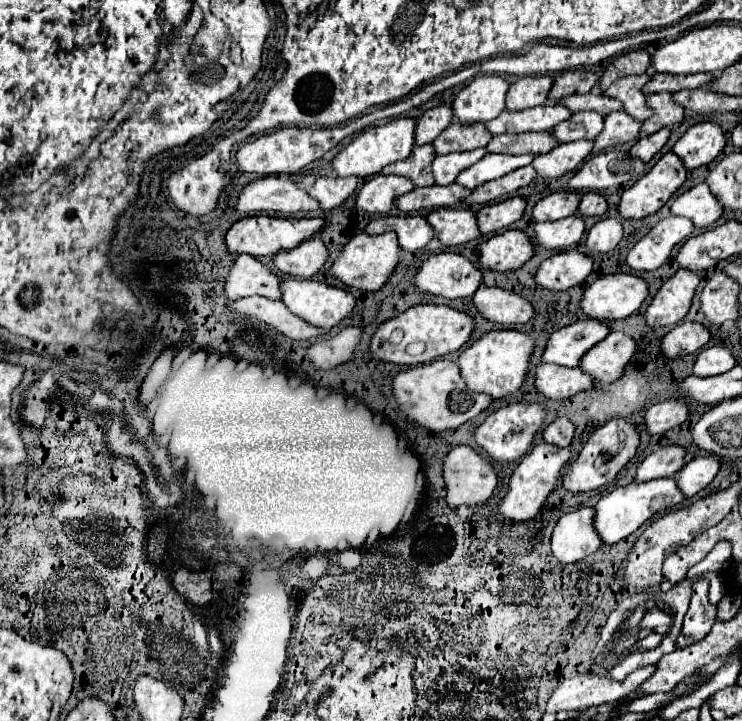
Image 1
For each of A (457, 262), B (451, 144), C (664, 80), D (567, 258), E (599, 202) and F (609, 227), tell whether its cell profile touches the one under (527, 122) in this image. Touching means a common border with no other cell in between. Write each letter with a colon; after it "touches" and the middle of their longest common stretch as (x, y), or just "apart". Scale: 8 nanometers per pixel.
A: apart
B: touches (486, 129)
C: apart
D: apart
E: apart
F: apart

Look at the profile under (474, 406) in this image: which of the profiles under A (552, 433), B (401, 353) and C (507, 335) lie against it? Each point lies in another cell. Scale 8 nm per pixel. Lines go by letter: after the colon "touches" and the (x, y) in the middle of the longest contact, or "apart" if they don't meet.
A: apart
B: touches (425, 362)
C: touches (467, 386)

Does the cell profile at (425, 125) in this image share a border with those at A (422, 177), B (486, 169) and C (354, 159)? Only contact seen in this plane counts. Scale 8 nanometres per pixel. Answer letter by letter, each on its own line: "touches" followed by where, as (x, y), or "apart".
A: touches (422, 144)
B: apart
C: touches (414, 132)

